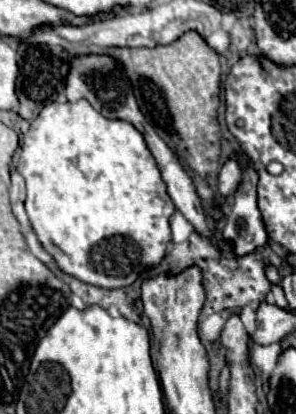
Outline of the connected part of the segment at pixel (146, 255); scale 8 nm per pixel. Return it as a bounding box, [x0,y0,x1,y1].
[17,99,175,289]

